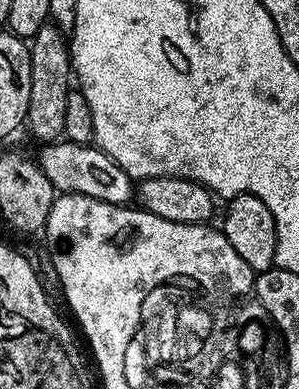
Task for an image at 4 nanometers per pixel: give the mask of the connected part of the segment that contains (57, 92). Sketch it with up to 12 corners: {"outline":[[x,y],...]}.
{"outline":[[35,32],[27,130],[38,143],[64,135],[71,89],[69,38]]}

